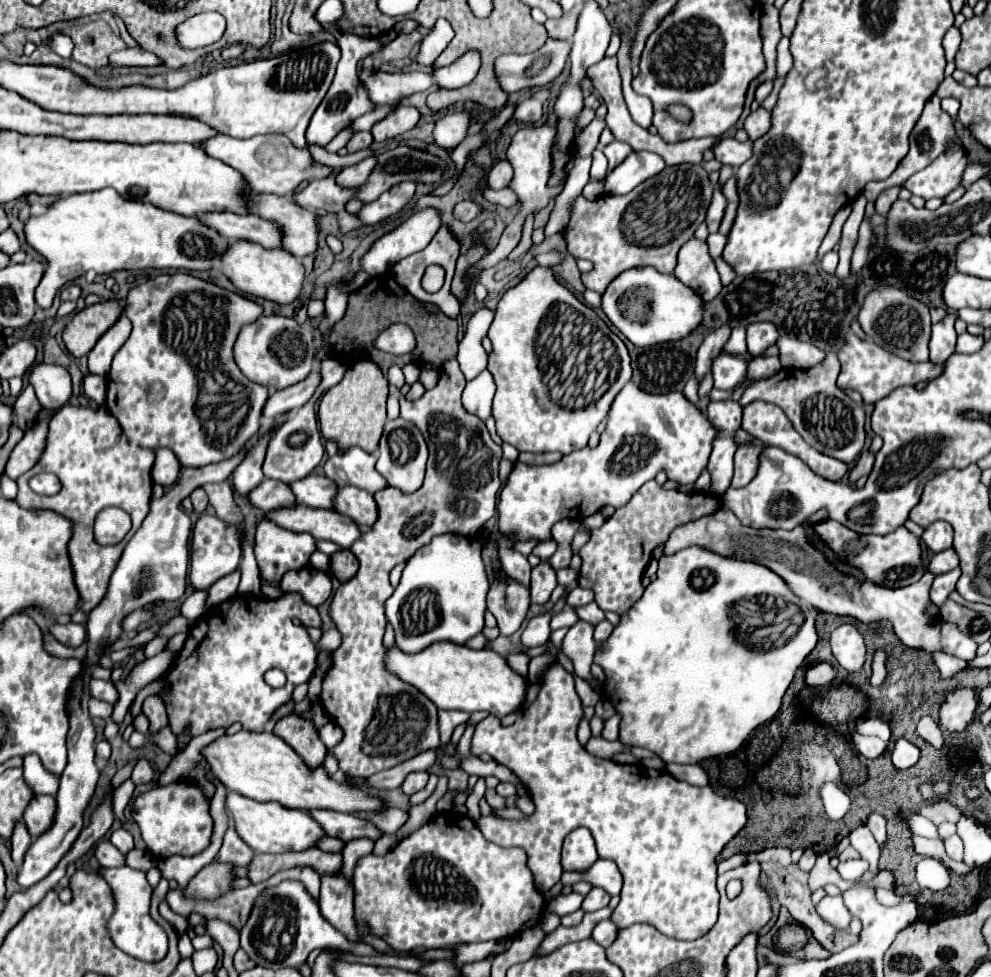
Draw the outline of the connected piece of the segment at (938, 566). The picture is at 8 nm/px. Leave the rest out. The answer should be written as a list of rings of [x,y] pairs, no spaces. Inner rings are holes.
[[[948,548],[948,550],[938,552],[938,554],[930,560],[928,570],[930,570],[934,576],[940,576],[940,574],[946,574],[957,566],[959,566],[958,556],[954,548]]]

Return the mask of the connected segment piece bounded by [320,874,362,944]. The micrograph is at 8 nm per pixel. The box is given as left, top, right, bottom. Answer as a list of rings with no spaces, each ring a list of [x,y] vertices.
[[[342,874],[338,876],[324,876],[322,888],[320,888],[320,912],[322,916],[338,930],[348,936],[348,940],[360,944],[362,940],[356,940],[356,922],[352,916],[352,904],[354,904],[354,890],[344,880]]]

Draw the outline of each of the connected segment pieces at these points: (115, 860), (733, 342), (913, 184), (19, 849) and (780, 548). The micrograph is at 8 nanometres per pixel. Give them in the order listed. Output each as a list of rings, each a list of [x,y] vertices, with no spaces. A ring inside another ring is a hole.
[[[108,840],[98,842],[96,858],[98,858],[100,866],[104,866],[104,868],[118,868],[118,866],[126,864],[126,856],[118,848],[114,848]]]
[[[734,328],[732,330],[732,334],[730,334],[730,340],[728,340],[728,344],[726,344],[726,352],[730,352],[730,354],[734,354],[734,356],[744,356],[746,354],[746,332],[744,332],[744,328]]]
[[[958,148],[938,156],[930,166],[912,174],[904,188],[912,194],[922,196],[924,200],[930,198],[944,198],[960,184],[960,176],[966,168],[966,154]]]
[[[16,824],[10,842],[12,842],[12,860],[14,860],[16,866],[20,866],[22,860],[24,860],[24,854],[28,852],[28,848],[32,844],[32,838],[30,838],[30,834],[28,834],[24,824],[20,824],[20,826]]]
[[[728,506],[718,508],[718,512],[714,512],[712,516],[702,516],[700,520],[692,520],[692,522],[682,524],[680,528],[676,528],[672,532],[672,536],[668,538],[664,552],[666,554],[674,554],[674,552],[678,552],[682,548],[688,548],[688,546],[704,546],[704,548],[710,548],[712,552],[718,552],[722,556],[732,556],[732,558],[752,560],[752,562],[764,564],[770,570],[774,570],[778,576],[782,576],[784,582],[792,588],[792,592],[796,592],[796,596],[808,600],[812,606],[818,606],[822,612],[830,612],[830,614],[836,614],[836,616],[852,616],[852,618],[856,618],[860,622],[884,622],[884,620],[890,620],[892,626],[894,626],[896,636],[906,646],[922,648],[926,652],[944,652],[944,646],[942,646],[942,624],[944,624],[944,620],[942,618],[928,618],[928,614],[926,614],[928,606],[932,604],[932,600],[930,600],[930,588],[932,588],[932,580],[934,580],[932,574],[924,574],[920,582],[904,586],[904,588],[880,588],[880,586],[868,582],[866,578],[856,578],[856,576],[848,576],[848,574],[840,572],[828,560],[828,556],[810,542],[806,526],[804,528],[796,528],[796,530],[770,530],[770,528],[756,530],[756,528],[748,528],[748,526],[738,522],[736,514]]]

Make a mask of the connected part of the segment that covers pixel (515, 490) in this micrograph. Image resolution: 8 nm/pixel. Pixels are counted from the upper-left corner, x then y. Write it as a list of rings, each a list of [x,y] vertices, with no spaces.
[[[628,382],[616,396],[608,426],[596,448],[582,448],[550,466],[514,464],[500,492],[498,530],[516,542],[552,540],[552,526],[560,520],[584,520],[604,506],[620,508],[662,468],[670,480],[696,482],[708,463],[716,432],[706,414],[694,408],[682,392],[646,394]]]

